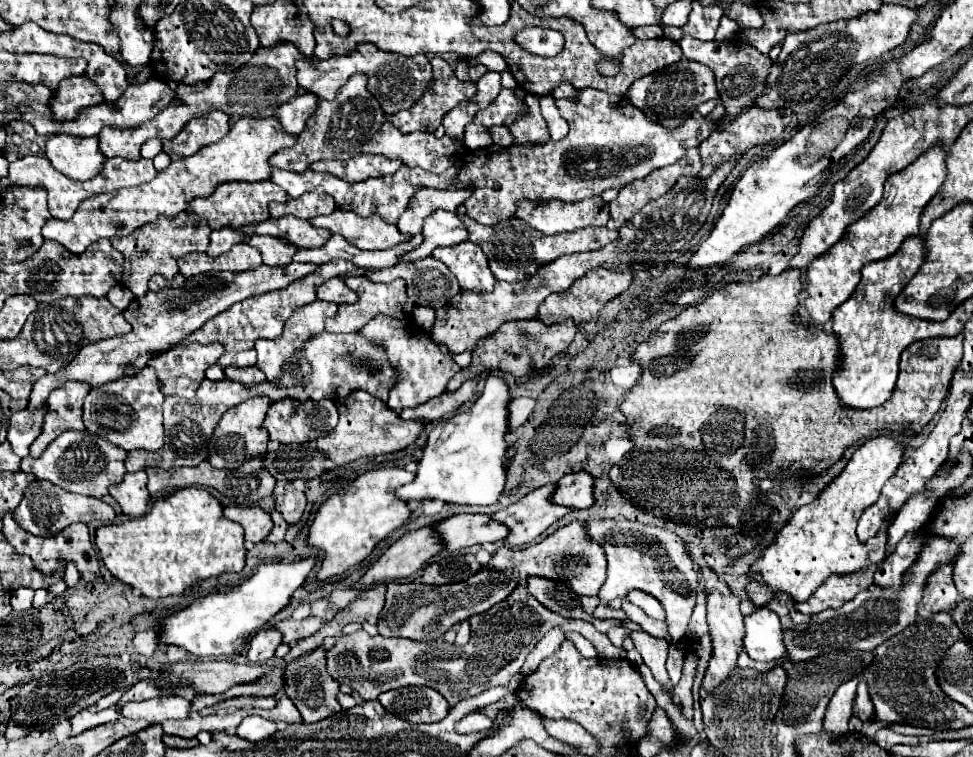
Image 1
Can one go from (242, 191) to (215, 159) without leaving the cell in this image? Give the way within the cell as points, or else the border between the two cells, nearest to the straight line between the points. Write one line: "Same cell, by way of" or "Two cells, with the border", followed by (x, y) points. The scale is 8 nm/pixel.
Two cells, with the border (186, 212), (192, 200), (211, 196), (220, 184), (233, 181), (259, 182), (271, 179)

